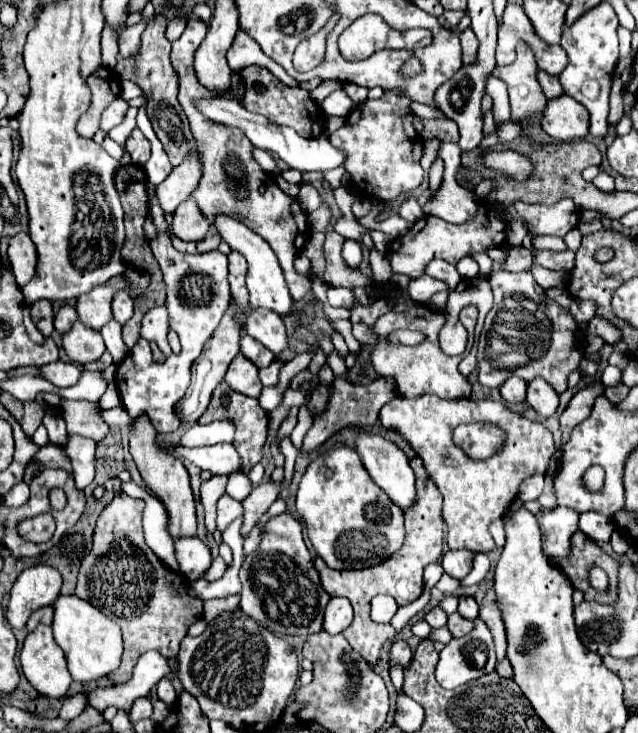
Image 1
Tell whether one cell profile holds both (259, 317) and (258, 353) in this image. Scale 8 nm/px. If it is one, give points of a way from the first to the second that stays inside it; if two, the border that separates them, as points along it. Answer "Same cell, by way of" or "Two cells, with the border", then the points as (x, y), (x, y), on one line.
Two cells, with the border (248, 335), (264, 344), (277, 357)

